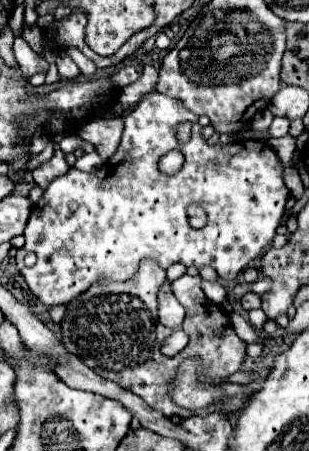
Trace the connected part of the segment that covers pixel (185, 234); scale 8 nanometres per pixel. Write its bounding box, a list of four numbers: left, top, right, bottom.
[16,91,290,305]

